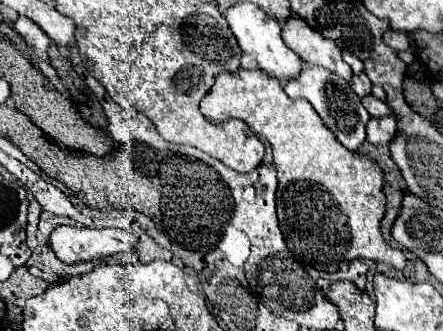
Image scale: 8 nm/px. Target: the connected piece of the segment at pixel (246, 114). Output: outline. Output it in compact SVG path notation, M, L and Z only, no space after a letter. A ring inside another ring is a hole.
M239 68L237 72L219 74L219 76L215 78L213 88L209 90L209 94L207 94L207 96L203 98L203 102L201 102L201 112L203 112L203 116L207 116L209 120L215 120L215 122L227 122L227 120L231 120L231 118L243 120L255 134L261 134L261 136L265 136L265 138L269 140L269 144L271 144L271 148L273 148L273 162L275 162L275 168L277 168L277 178L279 178L279 188L277 188L279 226L281 226L281 232L283 232L283 236L285 236L285 242L287 242L289 250L291 250L297 258L301 258L303 262L307 262L309 266L313 266L313 268L317 268L317 270L321 270L321 272L335 272L335 270L339 270L339 264L341 264L341 262L351 262L351 260L355 260L355 258L373 260L373 262L387 262L387 264L391 264L391 266L397 268L397 270L403 270L403 268L405 268L405 262L407 262L407 260L405 260L403 252L391 248L391 246L383 240L383 236L381 236L381 220L383 220L383 216L385 216L385 204L387 204L387 202L385 202L385 192L383 192L383 184L385 184L385 180L383 180L383 168L381 168L375 160L371 160L369 156L363 156L363 154L359 154L359 152L347 152L347 150L343 148L343 144L339 144L339 140L335 140L333 132L323 124L323 120L317 116L317 112L313 110L313 106L311 106L307 100L291 100L291 98L283 92L281 82L279 82L277 78L273 78L273 76L269 76L269 74L263 72L263 70L243 70L243 68Z

